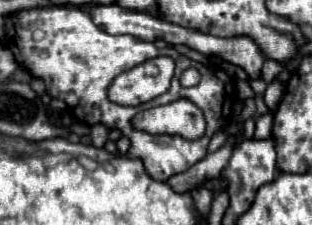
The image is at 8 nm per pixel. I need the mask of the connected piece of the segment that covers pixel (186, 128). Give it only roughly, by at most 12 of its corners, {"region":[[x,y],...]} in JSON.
{"region":[[180,99],[136,113],[132,127],[196,140],[206,121]]}

